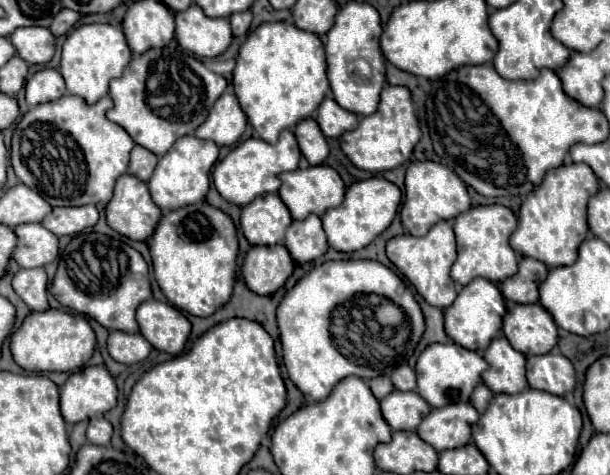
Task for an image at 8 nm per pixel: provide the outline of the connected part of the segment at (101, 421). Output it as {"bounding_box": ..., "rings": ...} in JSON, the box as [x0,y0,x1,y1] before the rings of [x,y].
{"bounding_box":[87,415,113,445],"rings":[[[97,415],[97,417],[93,417],[93,419],[89,421],[87,439],[89,439],[93,445],[109,445],[111,433],[113,433],[113,427],[111,427],[111,423],[109,423],[103,415]]]}

